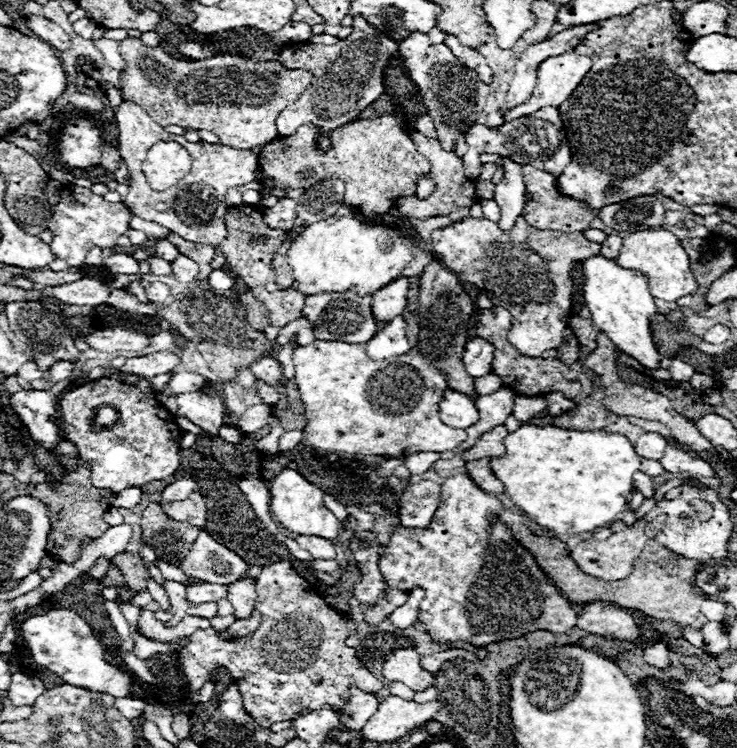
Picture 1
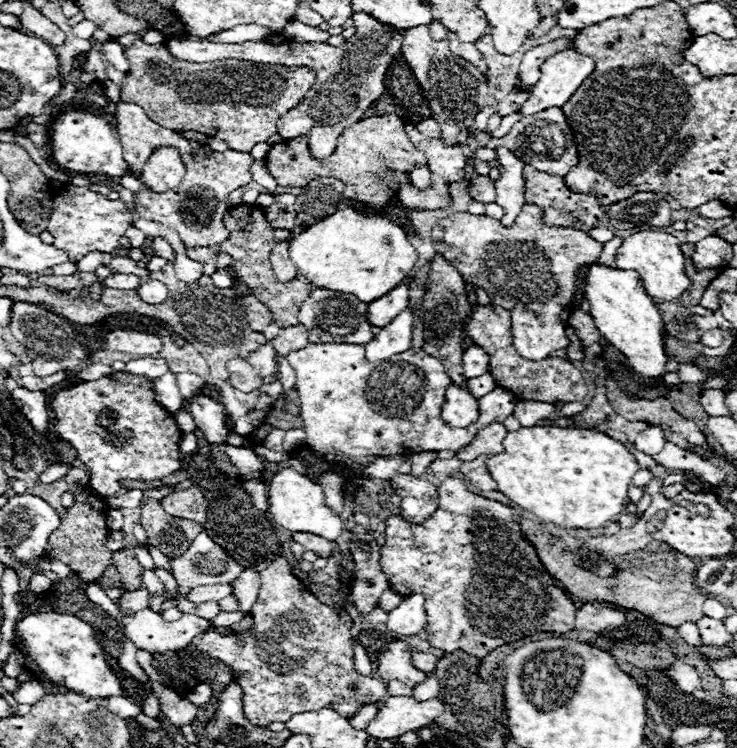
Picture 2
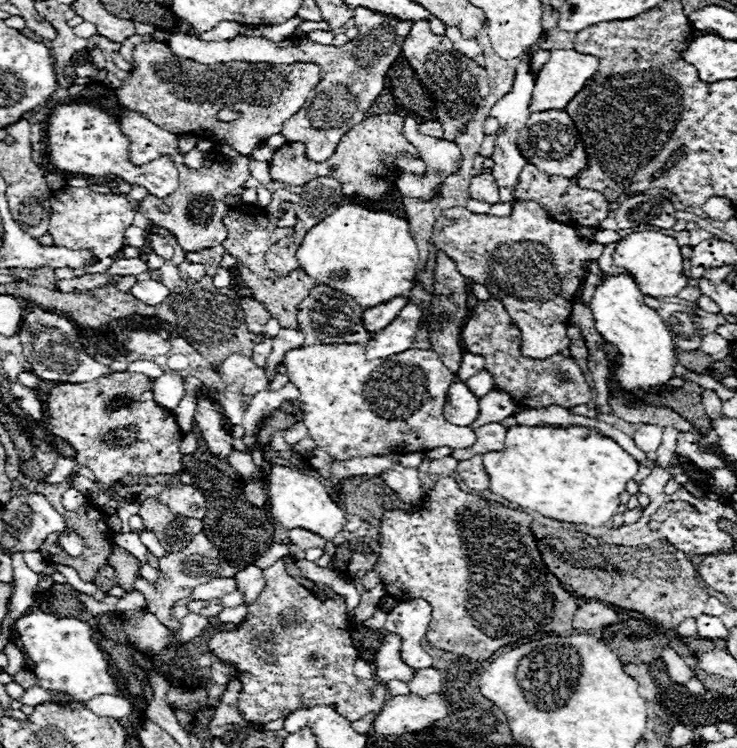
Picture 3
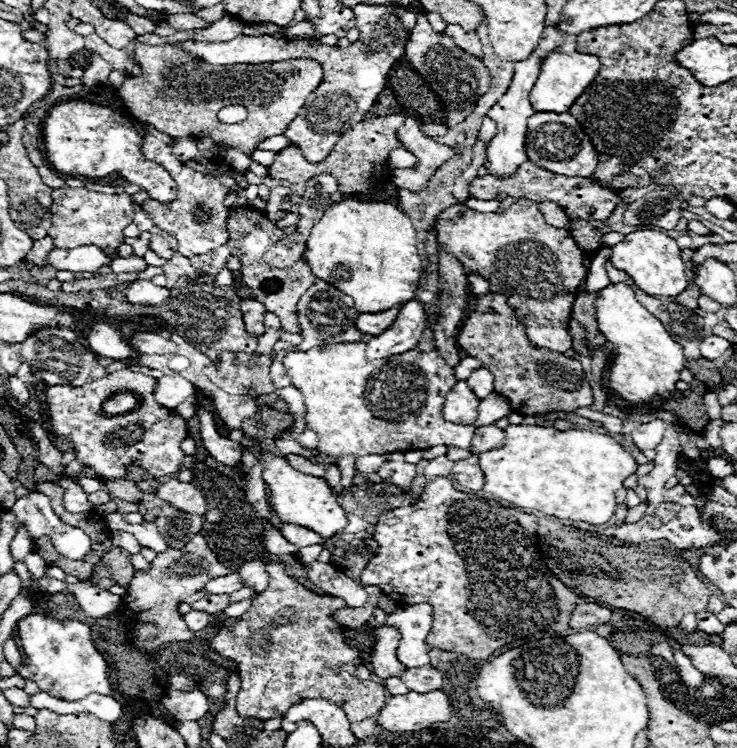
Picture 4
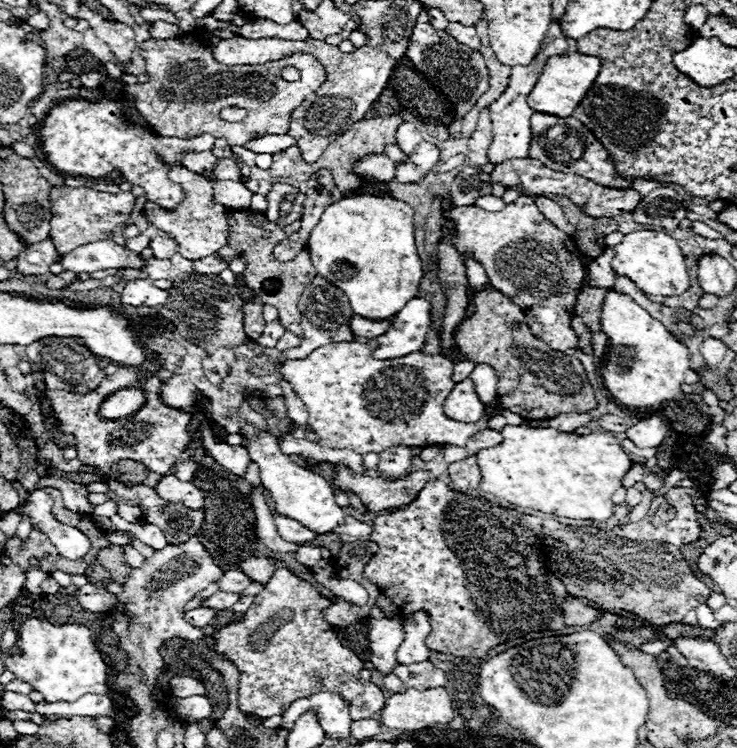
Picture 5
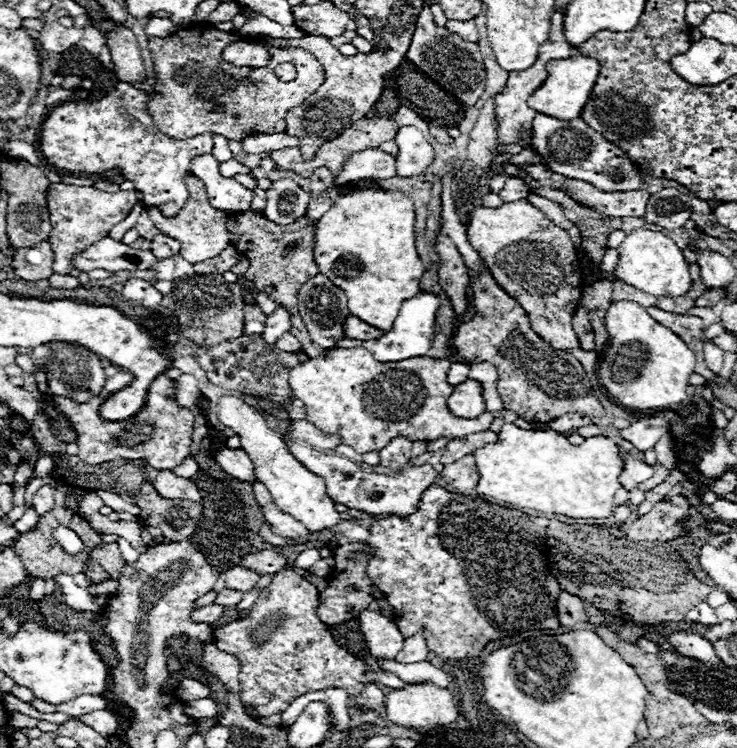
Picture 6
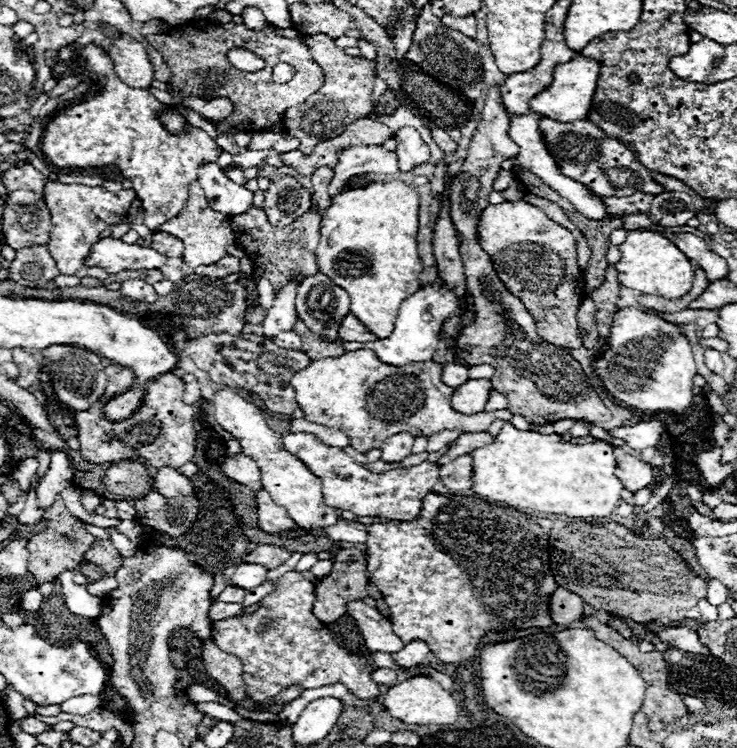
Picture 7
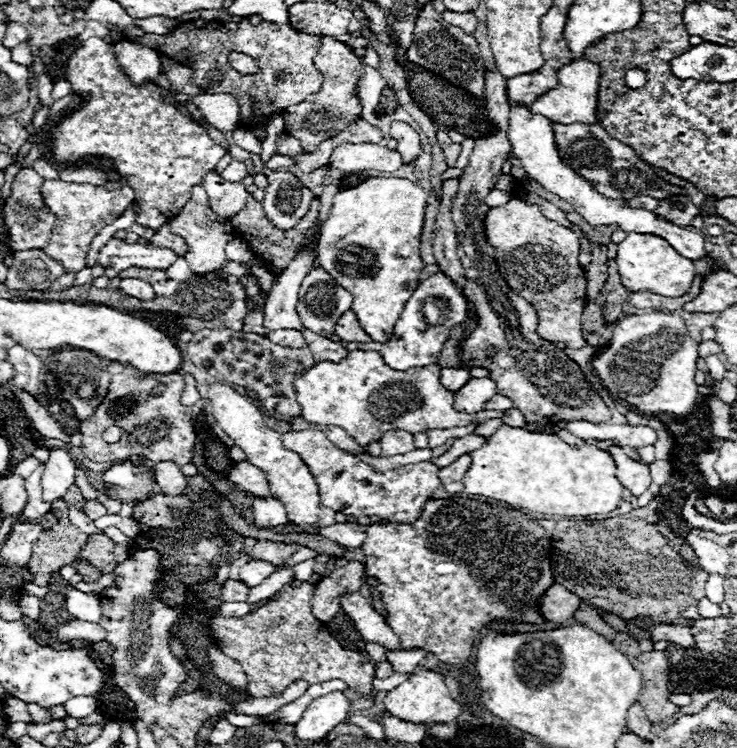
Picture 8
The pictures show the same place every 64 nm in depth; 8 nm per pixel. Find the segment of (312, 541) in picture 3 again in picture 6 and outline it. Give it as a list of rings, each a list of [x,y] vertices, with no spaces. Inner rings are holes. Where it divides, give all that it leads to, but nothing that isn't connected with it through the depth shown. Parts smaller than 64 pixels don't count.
[[[258,480],[252,482],[252,488],[254,488],[254,494],[256,494],[256,500],[264,512],[264,518],[266,522],[272,526],[272,532],[286,538],[286,540],[296,540],[296,538],[306,538],[310,532],[298,522],[294,520],[292,516],[288,516],[286,512],[280,512],[276,508],[276,504],[272,502],[268,490],[264,488],[264,484],[260,484]]]

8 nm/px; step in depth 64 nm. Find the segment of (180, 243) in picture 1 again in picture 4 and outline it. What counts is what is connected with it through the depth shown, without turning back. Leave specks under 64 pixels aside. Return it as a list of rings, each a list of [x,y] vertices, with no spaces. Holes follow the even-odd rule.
[[[224,246],[224,248],[216,248],[216,252],[206,252],[204,256],[192,256],[190,264],[194,268],[202,268],[210,276],[216,276],[224,268],[224,264],[230,256],[232,256],[230,248]]]

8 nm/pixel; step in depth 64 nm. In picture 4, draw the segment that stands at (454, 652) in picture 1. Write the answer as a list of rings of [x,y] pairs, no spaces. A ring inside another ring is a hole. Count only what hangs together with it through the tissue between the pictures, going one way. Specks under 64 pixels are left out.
[[[414,604],[414,606],[398,606],[396,612],[388,614],[386,624],[394,626],[400,634],[398,660],[406,668],[428,666],[428,646],[426,636],[430,632],[432,622],[432,606],[430,604]]]

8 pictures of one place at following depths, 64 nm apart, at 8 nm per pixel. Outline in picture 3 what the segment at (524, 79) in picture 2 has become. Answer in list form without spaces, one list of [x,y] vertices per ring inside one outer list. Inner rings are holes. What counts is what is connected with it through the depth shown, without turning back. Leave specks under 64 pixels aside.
[[[538,48],[538,50],[534,50],[534,52],[532,52],[532,56],[530,56],[530,70],[532,70],[532,74],[534,74],[534,76],[538,76],[540,68],[546,64],[546,60],[548,60],[548,58],[550,58],[550,50]]]

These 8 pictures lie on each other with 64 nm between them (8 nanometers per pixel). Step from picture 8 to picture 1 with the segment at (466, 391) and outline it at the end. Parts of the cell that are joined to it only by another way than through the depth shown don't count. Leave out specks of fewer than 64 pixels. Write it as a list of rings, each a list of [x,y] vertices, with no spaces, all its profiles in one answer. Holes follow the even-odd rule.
[[[446,390],[440,402],[440,418],[452,428],[468,428],[476,424],[478,410],[474,406],[474,400],[470,400],[468,396]]]

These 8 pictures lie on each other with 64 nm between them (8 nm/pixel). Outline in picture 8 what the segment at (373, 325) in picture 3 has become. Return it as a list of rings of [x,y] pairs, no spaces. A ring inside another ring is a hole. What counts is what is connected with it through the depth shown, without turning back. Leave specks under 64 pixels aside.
[[[352,310],[344,312],[344,316],[340,316],[340,320],[336,324],[336,336],[344,342],[372,342],[372,338],[358,324],[358,318]]]

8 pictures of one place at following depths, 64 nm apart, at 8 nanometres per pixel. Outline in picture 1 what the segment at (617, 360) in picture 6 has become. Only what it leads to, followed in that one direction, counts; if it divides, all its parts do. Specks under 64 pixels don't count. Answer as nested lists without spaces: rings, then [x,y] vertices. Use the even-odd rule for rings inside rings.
[[[602,254],[592,256],[592,260],[584,260],[584,302],[590,310],[592,322],[608,334],[608,338],[628,356],[638,360],[646,368],[658,368],[660,354],[652,342],[650,318],[656,314],[654,296],[648,288],[648,276],[626,270],[618,266],[616,260],[608,260]]]

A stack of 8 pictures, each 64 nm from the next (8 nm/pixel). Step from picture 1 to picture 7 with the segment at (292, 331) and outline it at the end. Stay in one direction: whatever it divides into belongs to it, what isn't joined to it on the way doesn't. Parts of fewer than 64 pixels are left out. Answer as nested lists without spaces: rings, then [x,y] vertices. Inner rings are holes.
[[[292,330],[290,332],[282,332],[274,338],[274,344],[280,344],[280,348],[296,348],[296,350],[302,350],[302,340],[298,334],[294,334]]]

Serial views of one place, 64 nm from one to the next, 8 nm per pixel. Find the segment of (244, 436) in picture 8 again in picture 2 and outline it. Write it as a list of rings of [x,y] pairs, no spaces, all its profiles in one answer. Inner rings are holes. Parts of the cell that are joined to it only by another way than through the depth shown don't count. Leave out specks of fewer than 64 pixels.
[[[284,468],[278,470],[270,482],[270,498],[268,498],[268,512],[272,514],[274,522],[290,532],[310,532],[316,536],[322,536],[326,540],[336,540],[342,532],[342,518],[336,516],[326,504],[324,504],[324,492],[322,486],[308,480],[304,474]]]

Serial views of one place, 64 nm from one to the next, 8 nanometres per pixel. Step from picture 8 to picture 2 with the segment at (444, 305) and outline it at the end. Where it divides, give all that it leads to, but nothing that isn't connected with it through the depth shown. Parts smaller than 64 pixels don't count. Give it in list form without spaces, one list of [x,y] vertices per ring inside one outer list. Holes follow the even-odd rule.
[[[404,310],[366,344],[366,358],[370,362],[386,360],[394,354],[410,350],[412,348],[410,342],[412,342],[412,310]]]

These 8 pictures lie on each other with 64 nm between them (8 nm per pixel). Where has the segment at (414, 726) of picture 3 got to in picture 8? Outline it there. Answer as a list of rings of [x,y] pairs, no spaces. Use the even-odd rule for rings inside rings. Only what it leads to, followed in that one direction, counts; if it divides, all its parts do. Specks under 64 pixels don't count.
[[[422,670],[418,674],[412,674],[406,682],[398,684],[394,690],[390,690],[386,694],[384,706],[386,706],[386,712],[390,712],[392,716],[396,716],[404,722],[414,722],[414,724],[420,724],[420,722],[448,724],[462,714],[460,704],[450,696],[450,692],[444,684],[444,676],[440,676],[434,670]]]

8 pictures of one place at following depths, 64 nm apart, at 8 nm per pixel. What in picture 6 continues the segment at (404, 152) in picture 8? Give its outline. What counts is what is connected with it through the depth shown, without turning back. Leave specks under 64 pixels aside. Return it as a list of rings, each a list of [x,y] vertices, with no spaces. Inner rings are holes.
[[[402,126],[394,140],[400,150],[396,158],[396,174],[400,178],[420,176],[434,162],[434,148],[424,140],[418,128]]]

